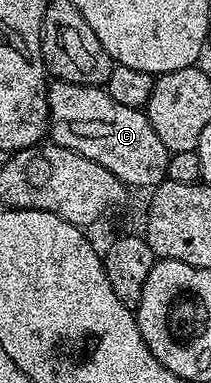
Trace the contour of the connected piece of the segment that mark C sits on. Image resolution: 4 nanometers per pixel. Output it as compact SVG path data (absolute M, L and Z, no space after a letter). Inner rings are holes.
M57 80L47 86L47 106L49 137L54 144L85 155L85 159L93 159L93 163L101 163L101 167L113 171L128 187L154 187L165 180L169 154L143 109L117 103L106 88Z

